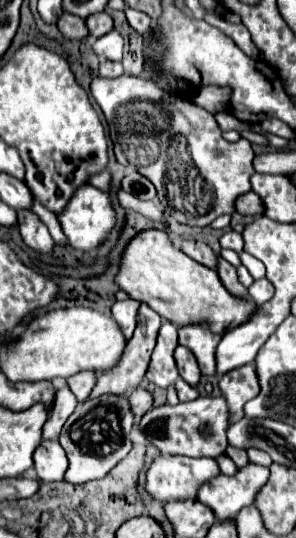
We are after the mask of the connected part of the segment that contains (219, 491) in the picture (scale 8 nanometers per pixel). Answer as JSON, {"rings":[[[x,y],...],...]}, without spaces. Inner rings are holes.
{"rings":[[[248,464],[238,470],[234,476],[214,476],[210,484],[202,484],[198,500],[210,506],[216,518],[236,518],[242,506],[250,506],[256,500],[256,494],[266,484],[270,475],[269,468]]]}

